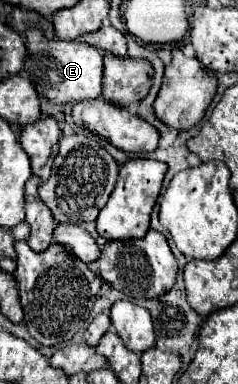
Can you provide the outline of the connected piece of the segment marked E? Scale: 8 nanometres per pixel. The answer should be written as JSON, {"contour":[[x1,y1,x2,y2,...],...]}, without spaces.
{"contour":[[29,29,25,33,27,57,21,69,21,75,27,77,37,93,43,93,53,103,71,103,93,99,101,95,101,73,103,73,103,53,87,45,79,39,61,41,61,39,47,39,41,29]]}

